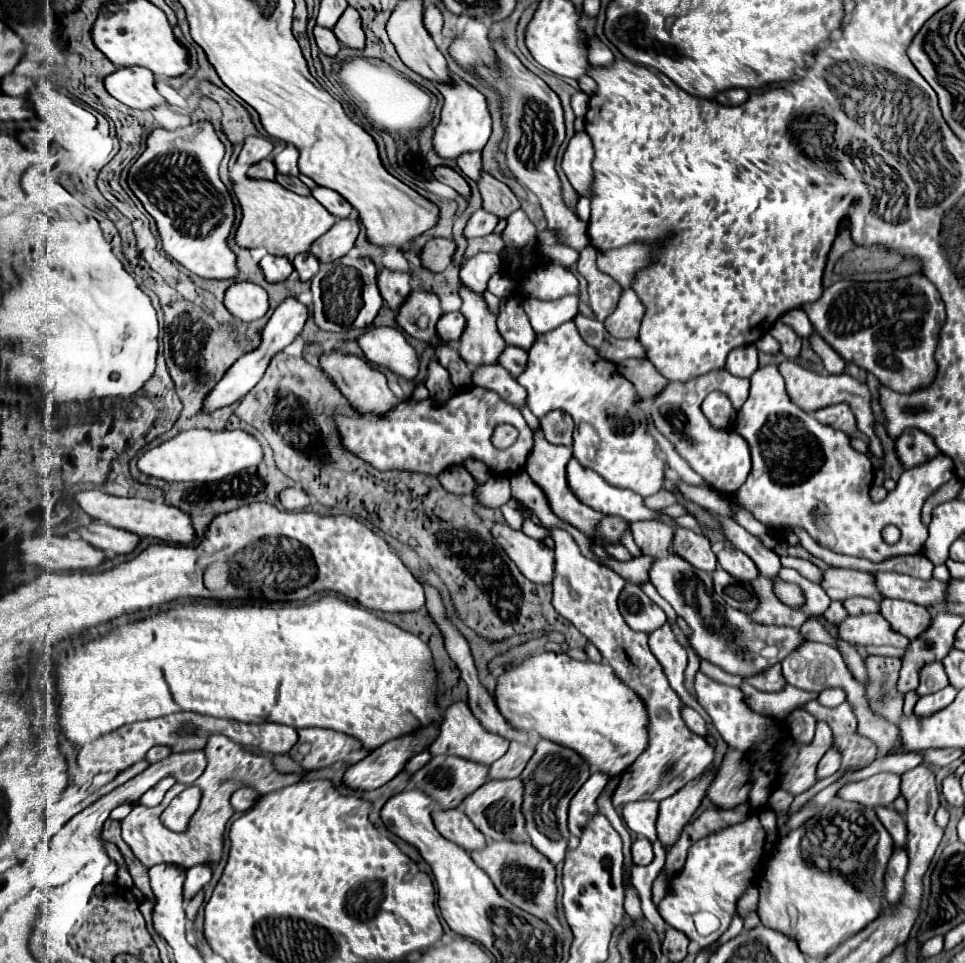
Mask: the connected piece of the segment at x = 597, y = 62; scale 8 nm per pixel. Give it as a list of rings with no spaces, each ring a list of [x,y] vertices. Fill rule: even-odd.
[[[597,37],[589,42],[588,62],[591,66],[605,66],[614,61],[614,55],[610,49]]]

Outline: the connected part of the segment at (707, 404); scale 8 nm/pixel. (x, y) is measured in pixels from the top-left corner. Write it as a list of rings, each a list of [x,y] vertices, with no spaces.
[[[713,391],[703,401],[703,413],[715,427],[731,427],[735,421],[735,409],[731,407],[731,401],[725,393]]]

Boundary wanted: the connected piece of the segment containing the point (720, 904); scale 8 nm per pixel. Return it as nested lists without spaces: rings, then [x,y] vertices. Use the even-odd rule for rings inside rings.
[[[761,809],[751,815],[745,823],[737,823],[733,827],[725,827],[725,831],[715,831],[715,835],[707,835],[689,847],[689,857],[683,869],[671,881],[667,895],[659,903],[659,913],[667,925],[685,933],[691,941],[697,941],[699,947],[707,947],[715,943],[729,927],[731,917],[735,913],[737,899],[745,893],[747,885],[757,877],[763,861],[771,855],[773,847],[779,841],[777,815],[769,809]],[[697,911],[709,911],[721,919],[719,931],[713,935],[699,935],[693,925],[693,915]]]

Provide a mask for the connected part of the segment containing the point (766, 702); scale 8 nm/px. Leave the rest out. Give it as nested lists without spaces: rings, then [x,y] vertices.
[[[743,683],[741,691],[745,693],[747,705],[753,711],[781,719],[781,721],[785,721],[785,717],[791,715],[793,709],[799,709],[805,703],[817,699],[817,693],[801,691],[801,689],[795,689],[789,685],[785,685],[785,689],[779,693],[763,693],[763,691],[757,691],[755,687],[751,687],[749,683]]]

